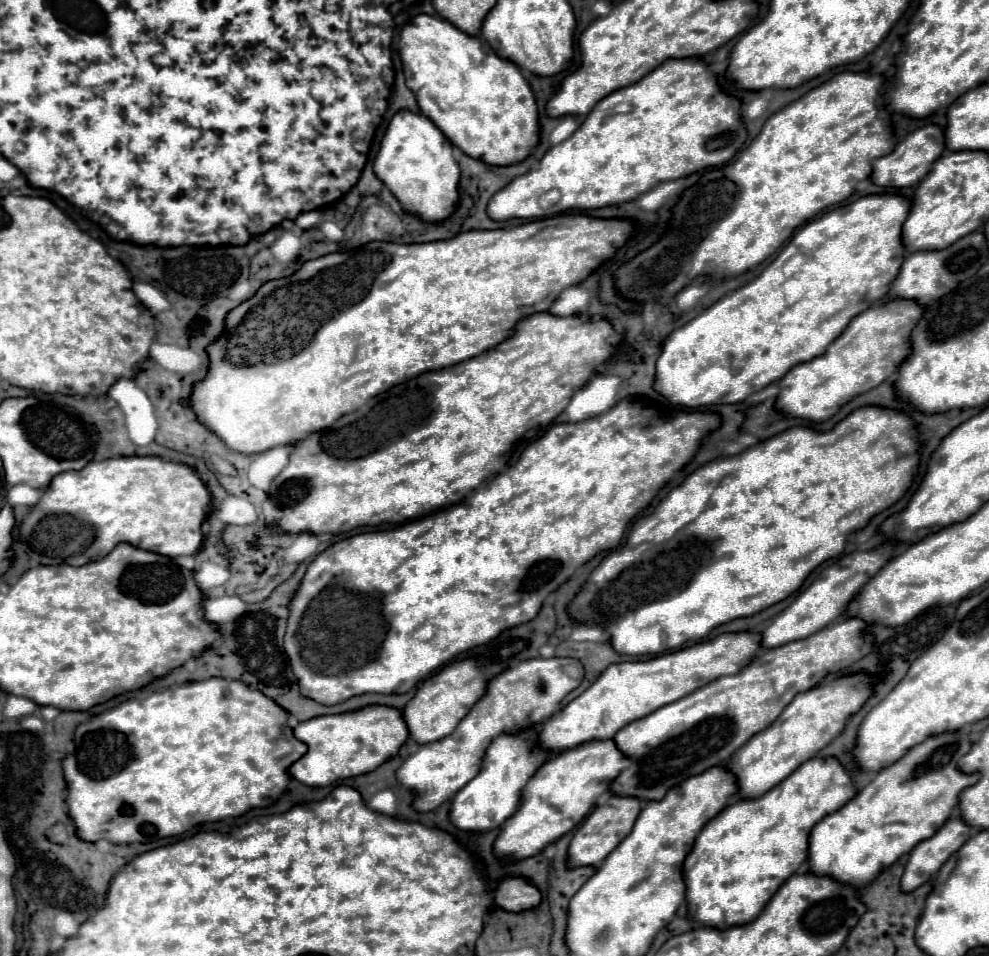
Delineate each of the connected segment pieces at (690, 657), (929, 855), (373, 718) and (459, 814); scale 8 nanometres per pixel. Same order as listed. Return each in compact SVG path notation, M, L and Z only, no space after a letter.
M723 633L711 641L675 653L657 655L647 661L609 665L589 689L541 725L537 745L539 749L561 753L589 741L613 739L613 735L627 723L647 717L663 705L679 701L683 695L689 695L717 677L735 675L739 667L751 663L759 649L759 633Z
M959 817L949 819L931 839L919 843L907 859L903 877L901 877L901 891L911 893L923 883L931 881L933 873L955 853L959 847L969 839L971 827L967 827Z
M381 705L303 721L293 729L293 735L307 745L307 753L287 771L295 781L309 787L325 787L339 779L369 773L393 757L407 739L407 731L403 731L403 719L399 719L399 709Z
M523 731L523 735L499 735L497 739L493 739L489 749L485 751L483 765L477 777L473 777L465 787L461 787L451 801L449 821L457 829L471 833L491 831L515 813L515 807L519 805L519 791L523 791L527 779L531 779L537 767L549 757L527 755L527 751L531 751L531 743L535 741L527 731Z

